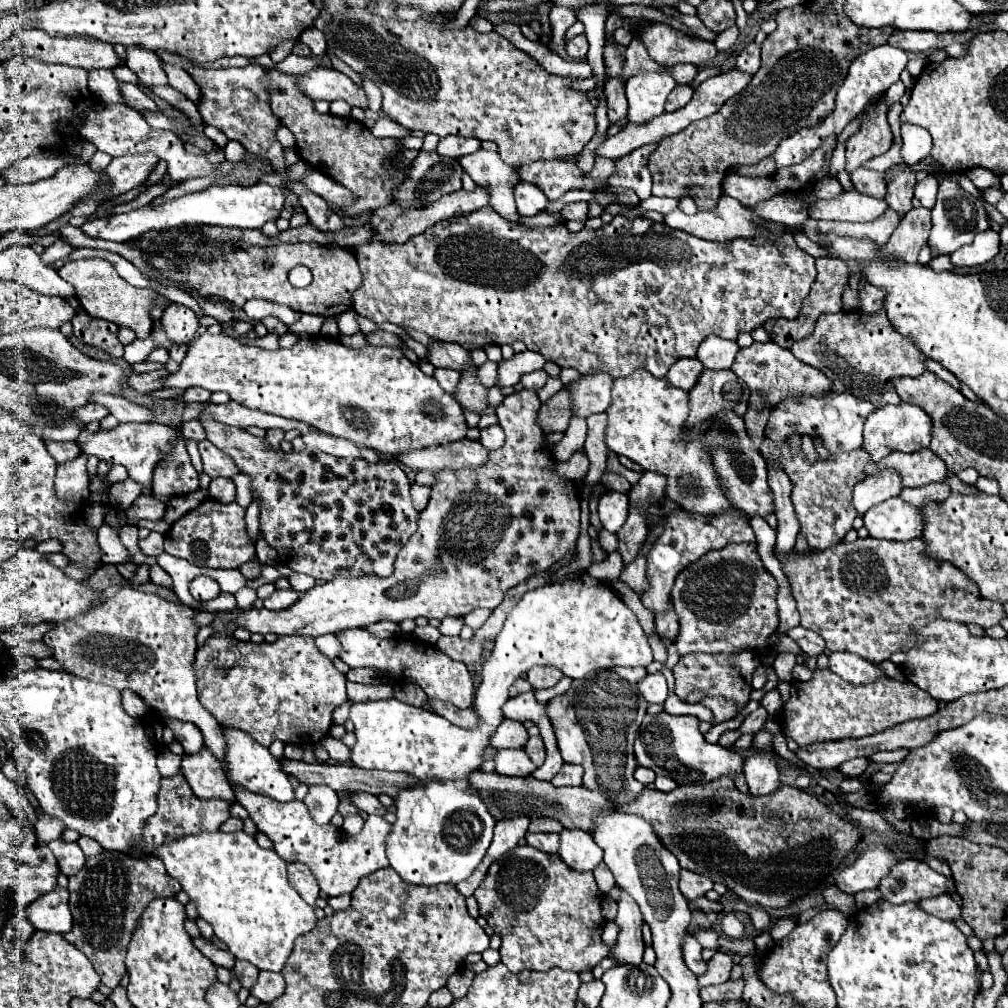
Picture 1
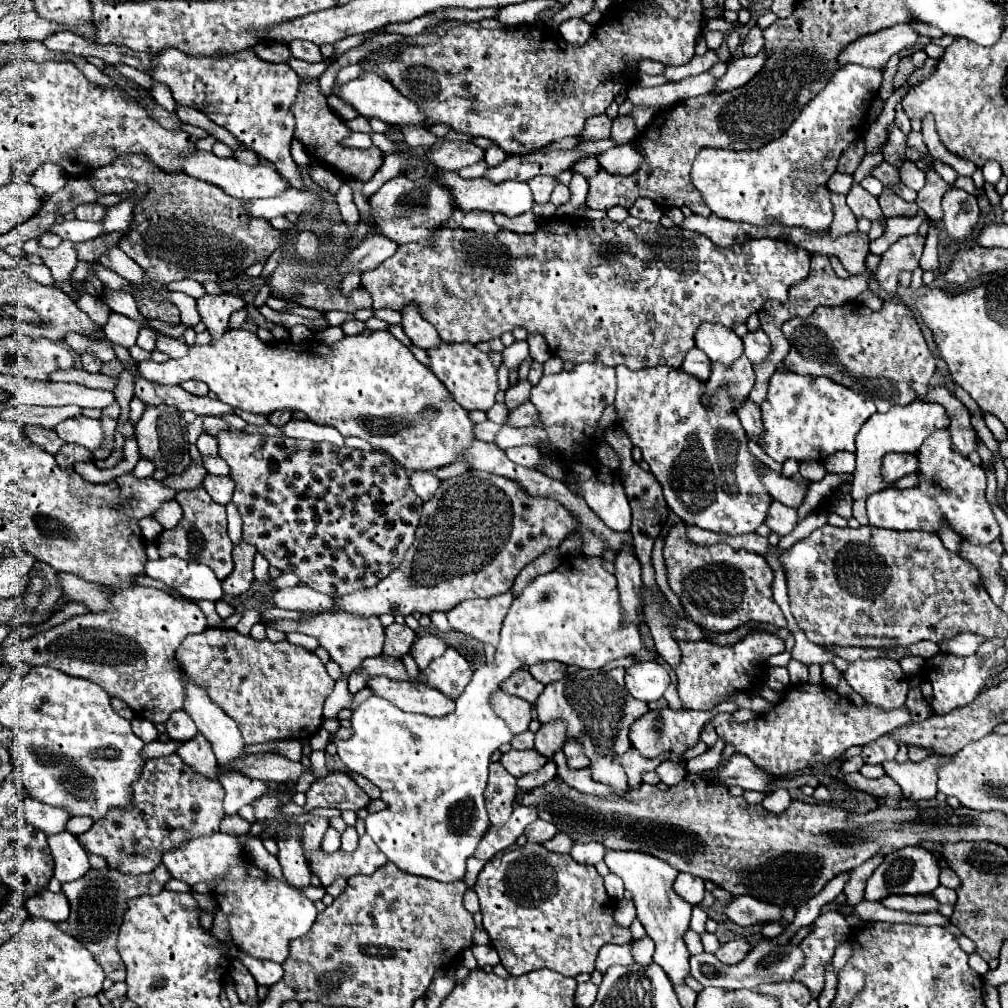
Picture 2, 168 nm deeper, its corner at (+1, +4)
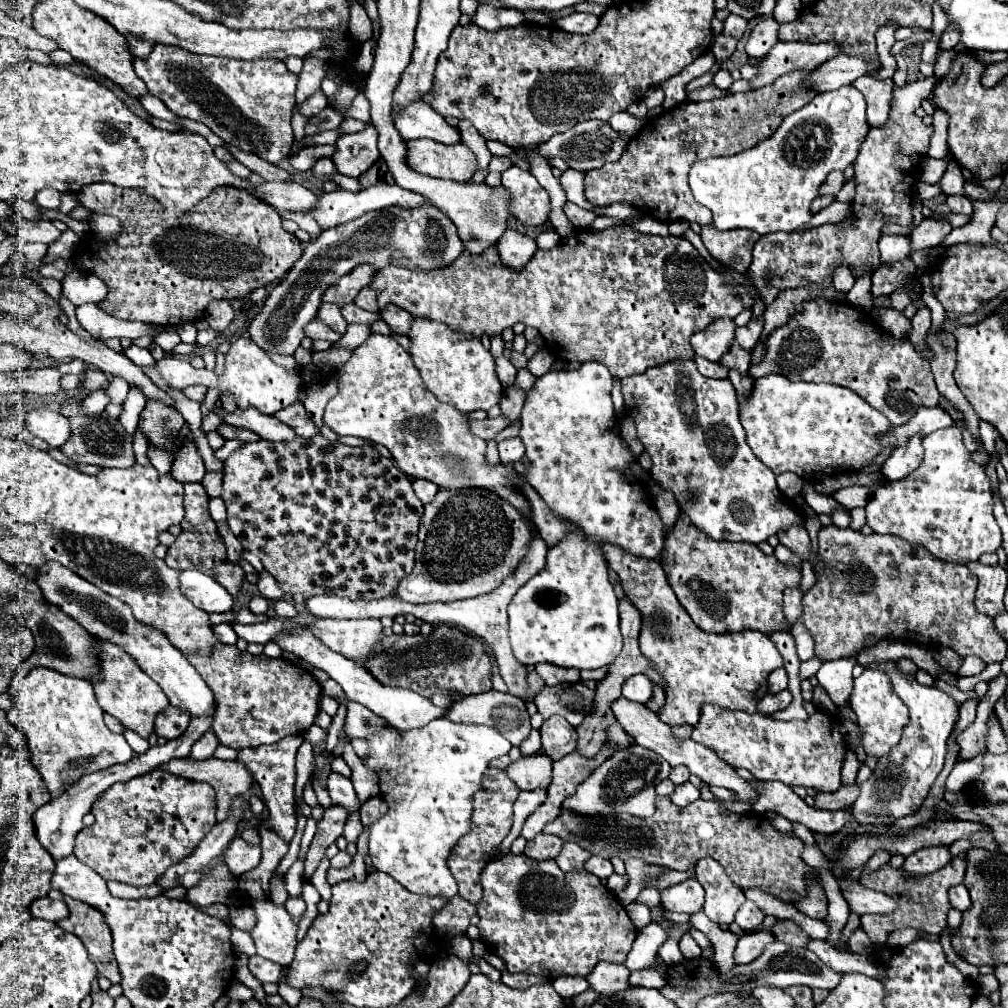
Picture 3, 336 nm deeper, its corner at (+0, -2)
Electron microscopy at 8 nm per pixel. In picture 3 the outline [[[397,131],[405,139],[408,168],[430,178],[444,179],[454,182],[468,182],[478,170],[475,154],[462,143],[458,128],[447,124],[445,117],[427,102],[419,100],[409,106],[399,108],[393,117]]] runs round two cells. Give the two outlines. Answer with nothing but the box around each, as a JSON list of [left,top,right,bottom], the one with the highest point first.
[[393,100,462,145],[406,139,478,182]]

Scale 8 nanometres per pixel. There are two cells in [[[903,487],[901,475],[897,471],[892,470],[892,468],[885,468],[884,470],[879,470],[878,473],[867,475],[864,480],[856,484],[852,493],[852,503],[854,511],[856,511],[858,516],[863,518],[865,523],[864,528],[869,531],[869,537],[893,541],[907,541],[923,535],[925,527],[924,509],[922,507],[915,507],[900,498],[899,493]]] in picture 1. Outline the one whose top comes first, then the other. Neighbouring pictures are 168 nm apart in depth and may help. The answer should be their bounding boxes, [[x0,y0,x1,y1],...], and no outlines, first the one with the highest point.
[[852,468,903,517],[862,496,925,541]]

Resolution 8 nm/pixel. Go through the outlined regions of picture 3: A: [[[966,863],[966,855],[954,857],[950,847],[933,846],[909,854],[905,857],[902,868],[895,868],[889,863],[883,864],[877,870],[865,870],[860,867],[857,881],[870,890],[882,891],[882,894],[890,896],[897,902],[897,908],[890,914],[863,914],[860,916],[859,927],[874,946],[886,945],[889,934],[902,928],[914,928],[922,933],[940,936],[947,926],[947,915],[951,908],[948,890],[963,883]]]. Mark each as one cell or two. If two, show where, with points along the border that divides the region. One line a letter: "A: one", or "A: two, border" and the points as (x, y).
A: two, border (953, 856), (945, 865), (925, 876), (911, 875), (902, 868)

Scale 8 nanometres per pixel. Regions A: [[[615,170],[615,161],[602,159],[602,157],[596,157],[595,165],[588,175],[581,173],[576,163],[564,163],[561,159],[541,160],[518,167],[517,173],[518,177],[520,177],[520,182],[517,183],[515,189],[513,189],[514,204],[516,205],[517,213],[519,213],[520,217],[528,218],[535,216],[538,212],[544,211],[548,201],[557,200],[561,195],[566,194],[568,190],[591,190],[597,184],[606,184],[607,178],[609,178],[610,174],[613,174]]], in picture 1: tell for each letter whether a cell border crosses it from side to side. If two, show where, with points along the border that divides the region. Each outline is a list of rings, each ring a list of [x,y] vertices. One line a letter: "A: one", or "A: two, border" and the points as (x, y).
A: two, border (520, 180), (523, 179), (532, 183), (545, 196), (547, 201)

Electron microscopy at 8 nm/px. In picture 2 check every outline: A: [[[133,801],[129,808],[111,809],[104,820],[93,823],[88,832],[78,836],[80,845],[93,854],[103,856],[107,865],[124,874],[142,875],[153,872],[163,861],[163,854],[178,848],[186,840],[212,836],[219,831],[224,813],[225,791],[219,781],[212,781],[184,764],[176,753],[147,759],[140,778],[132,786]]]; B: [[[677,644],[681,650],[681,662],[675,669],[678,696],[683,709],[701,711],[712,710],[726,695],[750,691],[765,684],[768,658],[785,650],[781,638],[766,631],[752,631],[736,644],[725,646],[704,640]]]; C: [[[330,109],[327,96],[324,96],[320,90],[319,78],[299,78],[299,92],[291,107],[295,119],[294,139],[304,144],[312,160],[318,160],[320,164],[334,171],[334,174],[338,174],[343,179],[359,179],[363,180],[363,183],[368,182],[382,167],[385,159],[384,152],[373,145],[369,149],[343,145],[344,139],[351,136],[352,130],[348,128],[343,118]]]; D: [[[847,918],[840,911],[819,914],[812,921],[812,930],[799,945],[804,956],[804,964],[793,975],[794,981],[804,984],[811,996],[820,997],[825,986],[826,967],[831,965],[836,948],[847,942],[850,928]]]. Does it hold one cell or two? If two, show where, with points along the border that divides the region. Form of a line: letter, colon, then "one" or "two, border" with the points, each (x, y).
A: one
B: one
C: one
D: one

